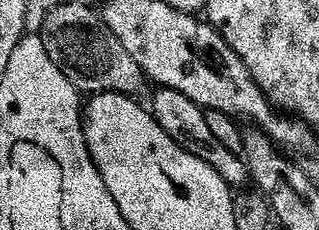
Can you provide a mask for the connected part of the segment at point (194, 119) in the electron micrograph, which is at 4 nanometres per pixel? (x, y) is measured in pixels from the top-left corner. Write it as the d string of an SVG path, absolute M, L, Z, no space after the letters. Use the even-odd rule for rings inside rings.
M159 87L155 91L151 103L149 102L149 109L154 119L161 125L161 129L165 129L169 137L183 146L189 153L193 153L193 155L211 165L230 188L244 188L251 179L246 160L240 154L231 151L220 140L215 139L207 124L204 108L197 106L185 94L178 93L168 87Z

